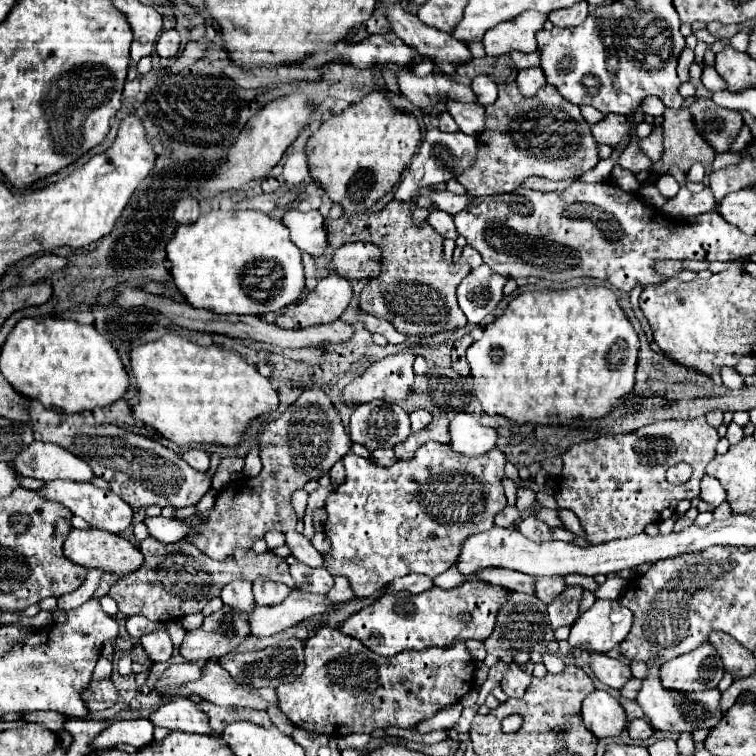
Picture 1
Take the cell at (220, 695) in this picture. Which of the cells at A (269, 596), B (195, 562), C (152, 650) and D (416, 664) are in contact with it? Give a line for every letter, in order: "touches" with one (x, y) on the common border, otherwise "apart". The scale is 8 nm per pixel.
A: apart
B: apart
C: apart
D: touches (277, 696)

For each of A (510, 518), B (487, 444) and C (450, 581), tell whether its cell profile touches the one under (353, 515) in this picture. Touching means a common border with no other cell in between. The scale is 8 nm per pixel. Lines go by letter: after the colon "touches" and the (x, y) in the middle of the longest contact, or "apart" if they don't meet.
A: touches (496, 514)
B: touches (464, 454)
C: touches (443, 572)

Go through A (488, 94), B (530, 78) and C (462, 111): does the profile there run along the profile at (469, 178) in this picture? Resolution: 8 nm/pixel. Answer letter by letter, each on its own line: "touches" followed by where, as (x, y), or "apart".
A: touches (496, 99)
B: touches (525, 94)
C: touches (484, 123)

